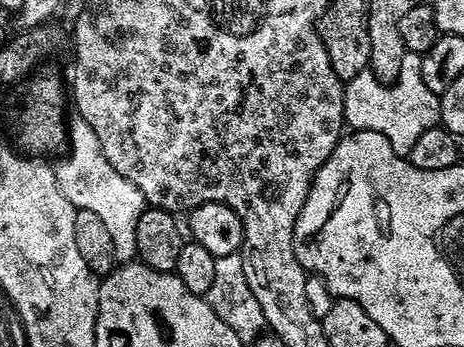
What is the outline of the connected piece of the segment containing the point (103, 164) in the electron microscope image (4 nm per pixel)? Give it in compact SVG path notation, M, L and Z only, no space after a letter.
M79 116L73 117L68 127L67 150L68 155L64 158L64 170L68 173L69 184L72 186L96 186L96 194L89 196L86 209L97 214L106 223L106 228L110 231L110 236L114 240L117 259L124 264L133 261L137 257L138 216L142 216L142 212L146 209L142 192L138 192L138 188L134 188L134 184L130 184L130 180L126 180L126 176L114 172L114 168L106 160L106 156L102 152L102 144L98 144L98 136L94 136L94 128L90 128L90 124L86 124L86 120L82 120Z

